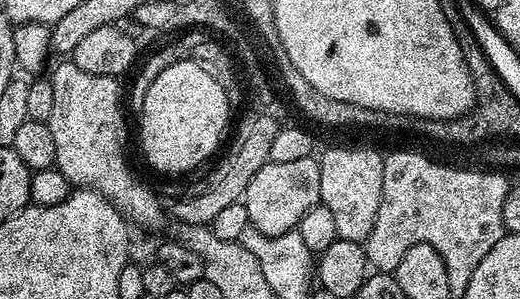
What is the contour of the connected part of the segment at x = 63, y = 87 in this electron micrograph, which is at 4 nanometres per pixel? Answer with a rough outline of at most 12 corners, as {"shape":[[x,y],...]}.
{"shape":[[49,74],[55,169],[155,230],[159,198],[123,155],[120,79]]}

